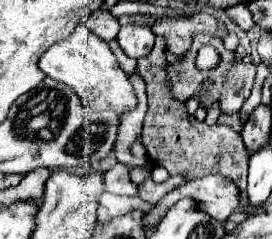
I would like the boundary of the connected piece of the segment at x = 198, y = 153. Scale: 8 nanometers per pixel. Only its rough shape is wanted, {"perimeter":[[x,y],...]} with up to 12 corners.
{"perimeter":[[165,40],[137,60],[151,162],[245,192],[249,154],[229,126],[187,116],[165,84]]}

